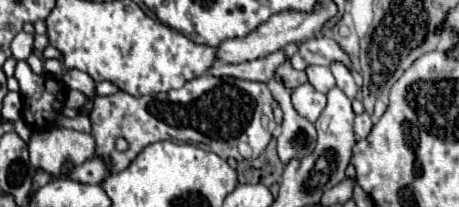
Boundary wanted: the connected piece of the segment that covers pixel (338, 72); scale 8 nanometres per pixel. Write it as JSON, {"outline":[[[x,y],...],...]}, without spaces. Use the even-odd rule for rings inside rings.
{"outline":[[[333,61],[333,63],[329,65],[329,69],[331,69],[331,73],[333,73],[335,81],[337,81],[337,87],[343,89],[343,93],[345,93],[349,99],[355,99],[359,87],[357,87],[357,83],[355,83],[355,79],[353,79],[349,67],[345,67],[345,65],[339,63],[339,61]]]}

